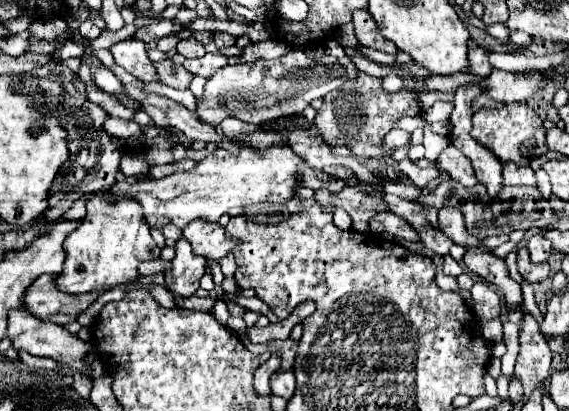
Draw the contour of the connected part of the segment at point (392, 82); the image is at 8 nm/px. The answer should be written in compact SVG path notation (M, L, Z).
M390 74L390 76L384 76L382 78L382 88L384 92L400 92L404 86L402 86L402 78L398 78L396 74Z

